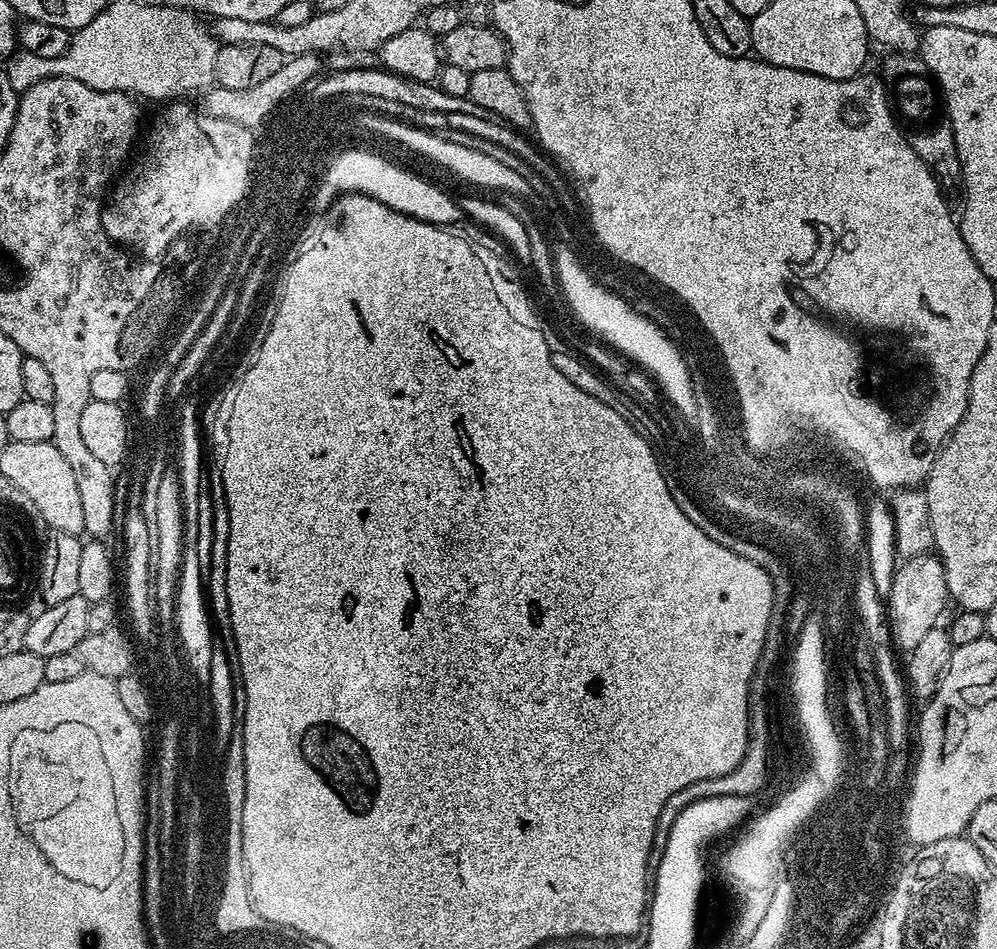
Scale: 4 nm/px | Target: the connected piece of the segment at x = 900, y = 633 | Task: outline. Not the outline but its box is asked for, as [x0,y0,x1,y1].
[886,554,950,653]

